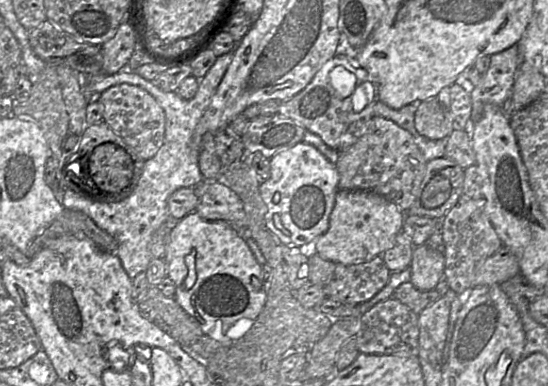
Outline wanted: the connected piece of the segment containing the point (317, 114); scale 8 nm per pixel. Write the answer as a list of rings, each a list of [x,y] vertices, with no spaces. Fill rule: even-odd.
[[[335,55],[322,65],[302,91],[288,101],[279,102],[277,115],[293,120],[305,130],[318,135],[328,147],[341,152],[357,142],[357,140],[365,133],[368,122],[374,117],[373,107],[379,97],[377,94],[377,85],[374,85],[374,98],[372,102],[362,111],[356,113],[353,110],[351,96],[344,99],[339,98],[331,85],[330,72],[336,66],[343,66],[348,71],[355,74],[357,78],[356,84],[361,84],[363,82],[374,83],[374,77],[372,77],[364,68],[354,67],[348,61],[346,55]]]

